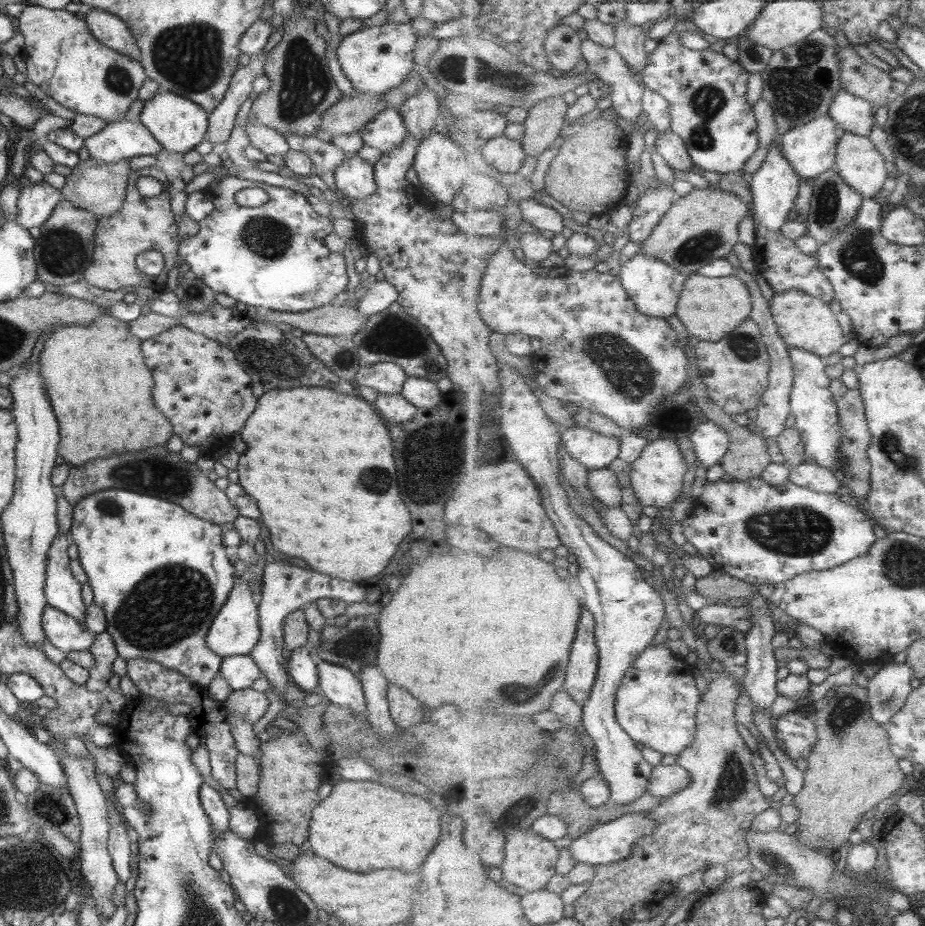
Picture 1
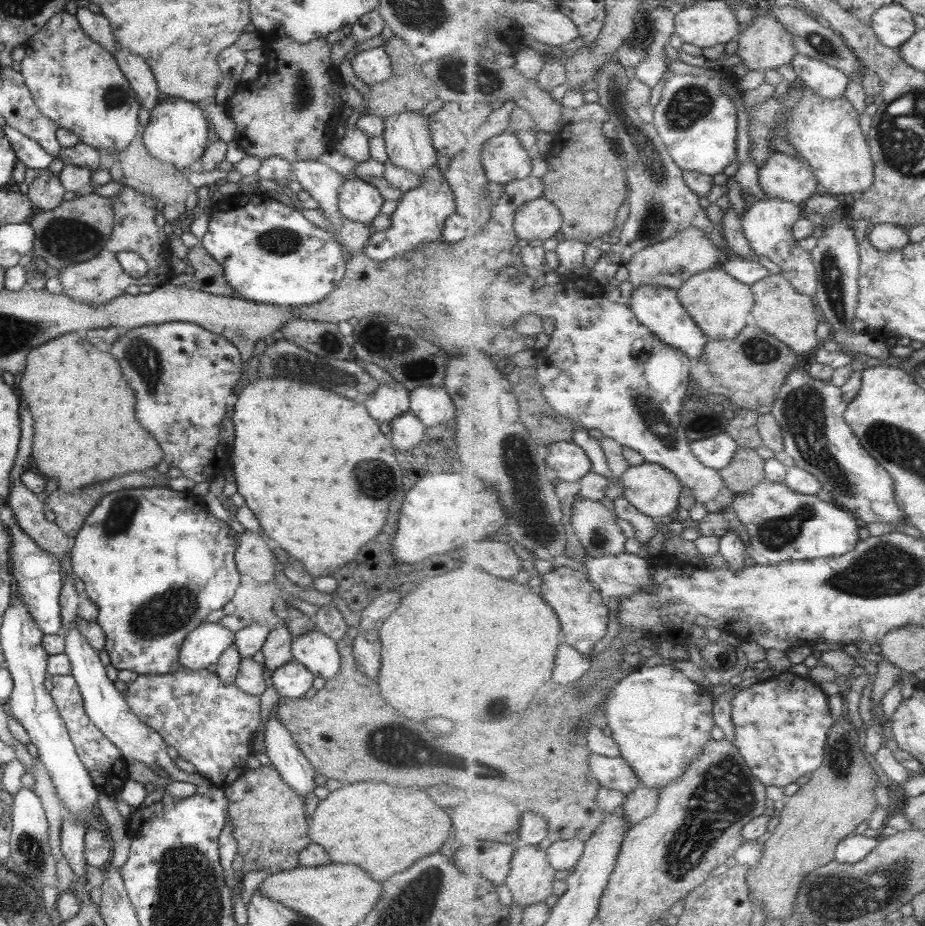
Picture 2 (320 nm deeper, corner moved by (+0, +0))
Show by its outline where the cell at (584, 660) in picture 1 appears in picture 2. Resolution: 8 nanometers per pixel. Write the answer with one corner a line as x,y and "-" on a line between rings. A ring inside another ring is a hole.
559,564
552,571
545,573
538,590
560,616
564,642
591,660
593,656
589,654
593,652
593,646
607,634
609,608
605,596
598,591
587,573
567,567
565,564

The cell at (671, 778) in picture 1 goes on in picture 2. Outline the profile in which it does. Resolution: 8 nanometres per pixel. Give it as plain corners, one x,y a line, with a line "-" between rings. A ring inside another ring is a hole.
640,785
628,794
623,808
624,818
633,825
649,818
657,810
659,797
660,790

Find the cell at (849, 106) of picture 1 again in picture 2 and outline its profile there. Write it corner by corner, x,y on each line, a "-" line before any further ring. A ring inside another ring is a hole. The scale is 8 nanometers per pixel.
798,53
791,63
796,76
811,87
819,96
828,99
845,97
851,76
841,70
825,64
821,60

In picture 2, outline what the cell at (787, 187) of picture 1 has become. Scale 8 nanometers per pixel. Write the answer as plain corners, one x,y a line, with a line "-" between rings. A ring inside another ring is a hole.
766,195
765,200
758,200
755,205
747,205
742,216
742,225
752,251
759,256
767,257
779,266
781,274
800,293
815,298
819,279
811,251
801,247
793,234
795,223
804,215
799,204

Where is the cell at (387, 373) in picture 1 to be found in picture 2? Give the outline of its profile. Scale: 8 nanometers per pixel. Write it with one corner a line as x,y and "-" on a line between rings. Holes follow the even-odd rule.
397,381
379,384
365,400
365,408
369,416
377,422
387,424
408,411
409,392

